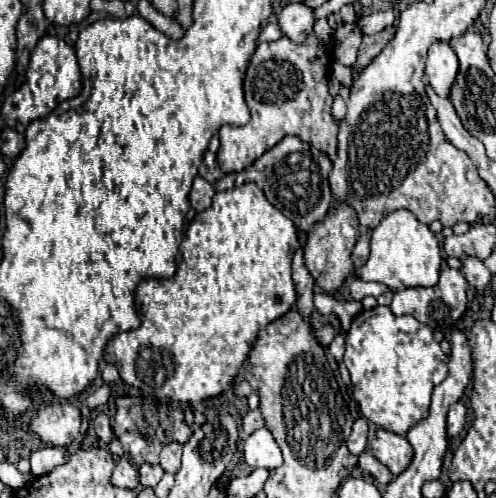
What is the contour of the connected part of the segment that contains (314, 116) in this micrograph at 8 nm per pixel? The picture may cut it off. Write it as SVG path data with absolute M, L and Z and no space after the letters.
M314 33L300 45L288 37L280 37L274 43L260 43L256 47L244 79L244 93L252 119L244 127L224 125L220 129L220 149L216 157L224 173L246 169L286 135L294 135L300 141L314 145L330 161L338 157L338 125L330 115L332 99L328 93L330 61L330 51L322 47Z

